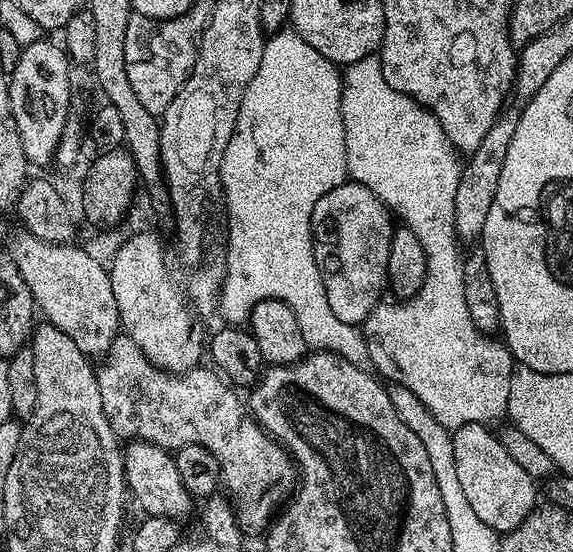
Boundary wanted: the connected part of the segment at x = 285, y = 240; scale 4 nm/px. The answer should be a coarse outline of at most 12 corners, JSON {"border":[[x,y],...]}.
{"border":[[284,27],[221,159],[239,327],[283,301],[366,366],[329,307],[313,207],[348,180],[343,78]]}

